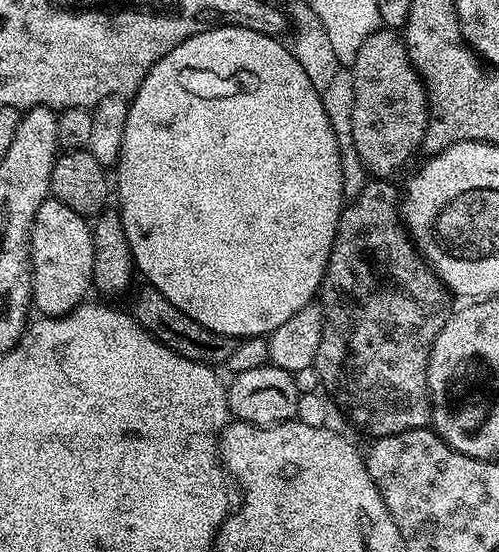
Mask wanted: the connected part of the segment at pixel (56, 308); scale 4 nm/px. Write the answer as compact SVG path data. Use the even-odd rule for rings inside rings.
M48 199L36 211L34 226L30 229L30 264L32 266L32 280L34 292L32 305L43 317L62 317L71 313L75 307L83 304L86 292L91 292L94 276L94 234L87 218L81 217L72 207L64 203Z

